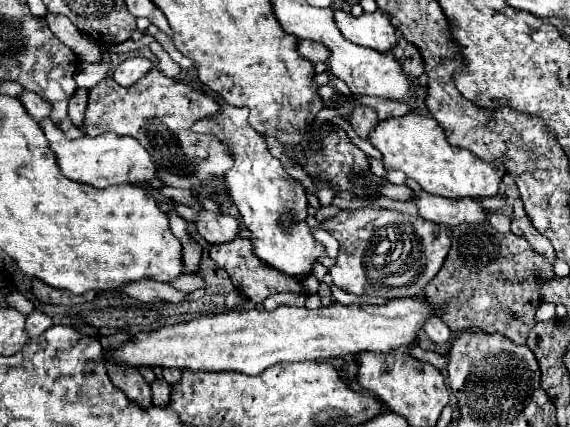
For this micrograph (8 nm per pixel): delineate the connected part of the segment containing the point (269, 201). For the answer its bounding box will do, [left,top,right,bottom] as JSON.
[192,97,326,277]

